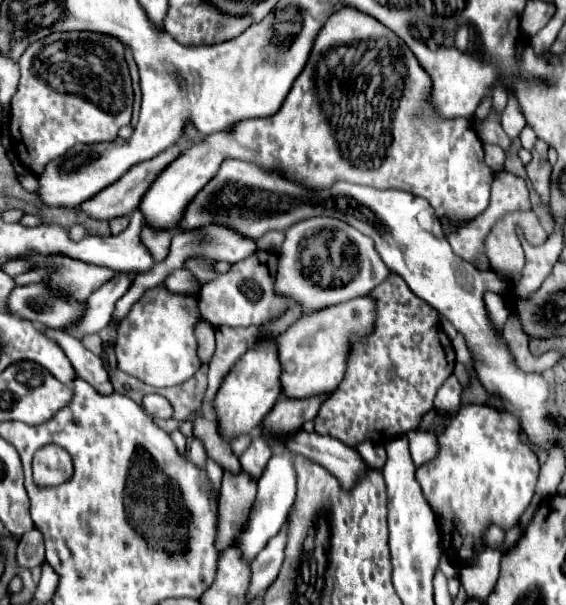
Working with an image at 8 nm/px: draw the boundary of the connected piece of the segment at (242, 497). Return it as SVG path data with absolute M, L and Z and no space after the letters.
M224 473L220 499L218 499L218 527L214 547L226 549L234 545L234 537L244 529L252 501L256 495L256 481L248 473Z

